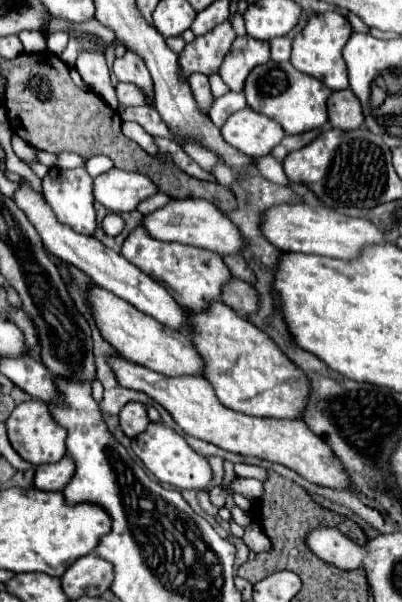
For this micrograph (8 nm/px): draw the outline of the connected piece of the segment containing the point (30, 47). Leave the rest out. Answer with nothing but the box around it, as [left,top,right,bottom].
[18,31,46,53]

